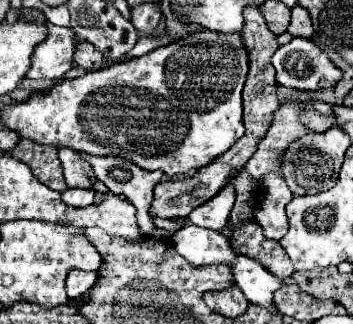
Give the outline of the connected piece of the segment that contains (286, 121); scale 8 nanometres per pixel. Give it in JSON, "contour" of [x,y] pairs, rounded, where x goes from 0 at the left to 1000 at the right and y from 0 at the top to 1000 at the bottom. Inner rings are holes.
{"contour":[[[822,309],[822,315],[793,321],[793,333],[776,346],[771,383],[765,383],[754,420],[737,432],[720,481],[714,481],[714,488],[697,500],[697,512],[691,512],[691,525],[714,543],[714,556],[720,556],[731,574],[748,562],[748,549],[754,549],[759,531],[771,531],[771,525],[788,531],[793,549],[805,549],[805,537],[799,537],[799,500],[805,500],[799,488],[805,488],[805,469],[816,463],[816,451],[822,451],[833,432],[850,432],[856,420],[867,420],[867,414],[878,407],[878,401],[856,383],[856,370],[850,370],[856,346],[873,346],[873,340],[890,340],[890,346],[901,346],[901,352],[912,352],[912,358],[946,358],[946,327],[929,321],[929,315],[907,315],[907,309],[878,309],[878,315]]]}

